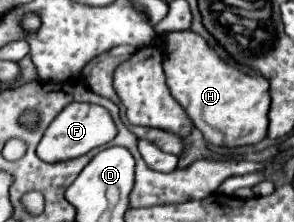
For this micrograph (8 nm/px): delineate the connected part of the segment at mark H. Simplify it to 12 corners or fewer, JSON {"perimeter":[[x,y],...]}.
{"perimeter":[[192,30],[164,36],[170,94],[208,144],[266,136],[270,86]]}

